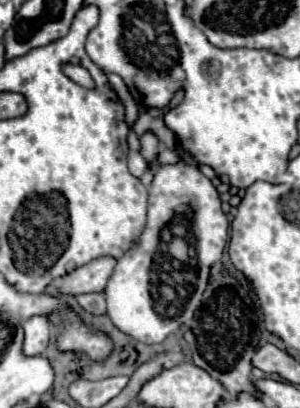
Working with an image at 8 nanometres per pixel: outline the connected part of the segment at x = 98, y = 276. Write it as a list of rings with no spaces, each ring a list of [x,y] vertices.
[[[113,257],[93,259],[91,263],[63,275],[59,291],[63,295],[71,295],[71,297],[77,297],[81,293],[93,293],[93,291],[101,293],[105,289],[105,285],[107,285],[109,275],[113,273],[115,263],[117,261]]]

